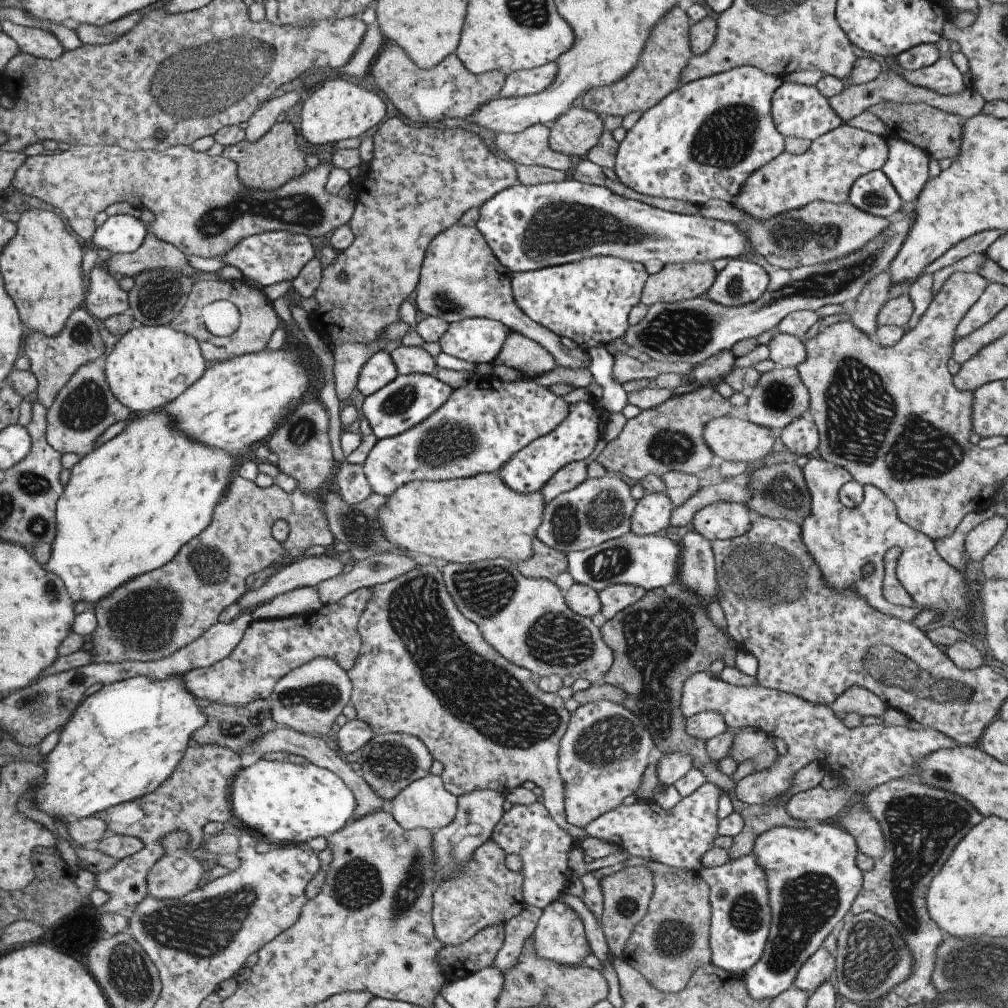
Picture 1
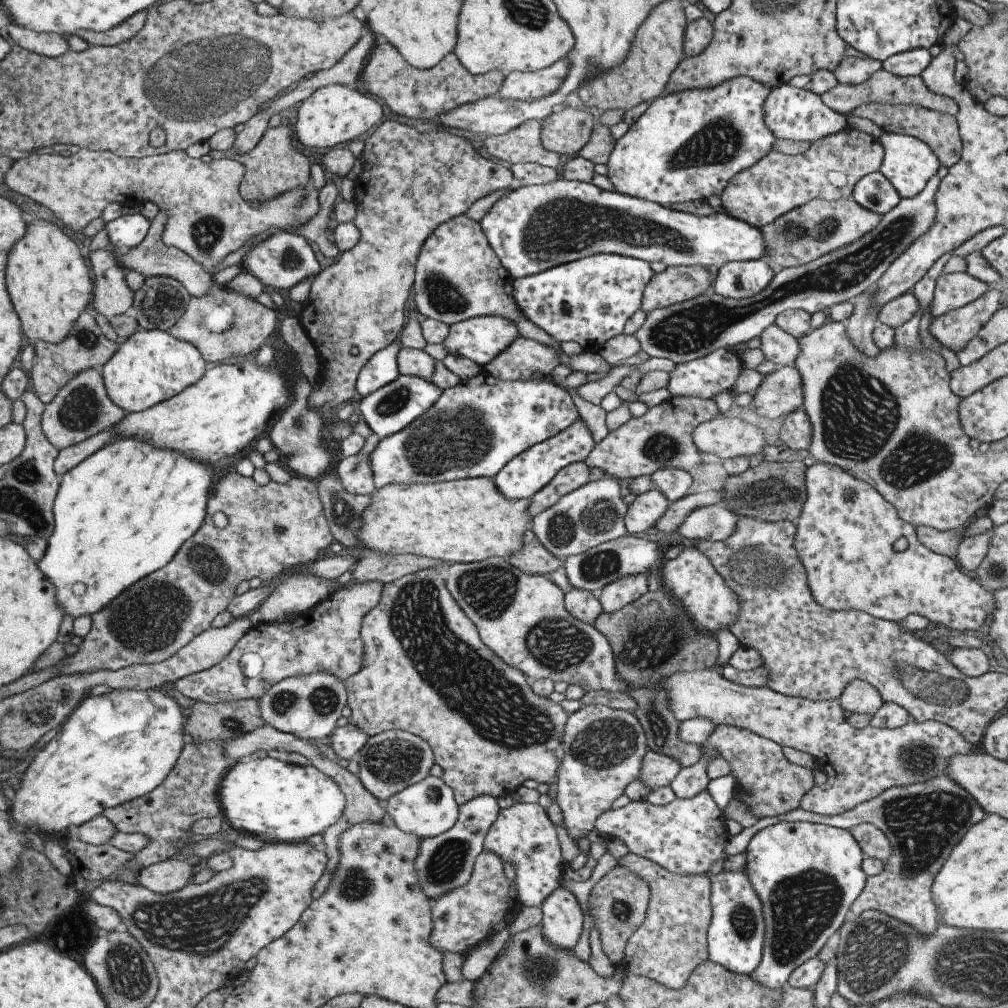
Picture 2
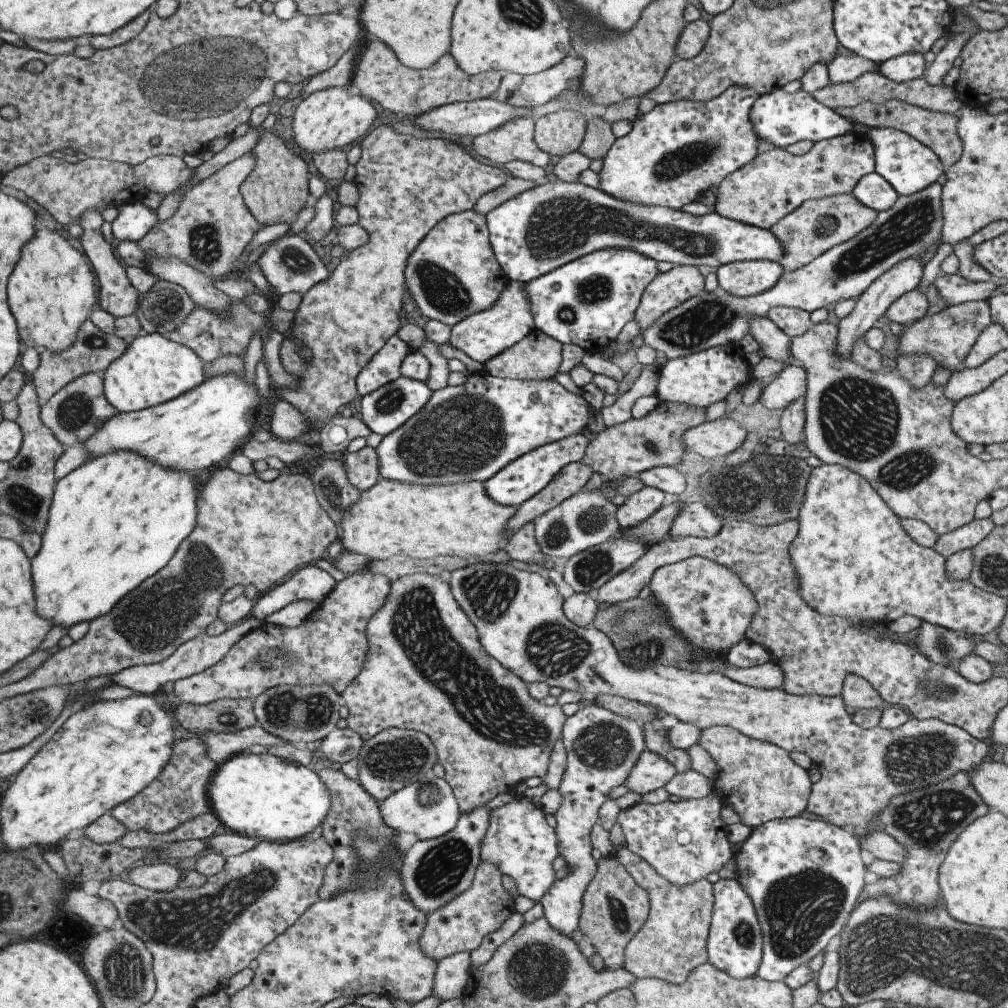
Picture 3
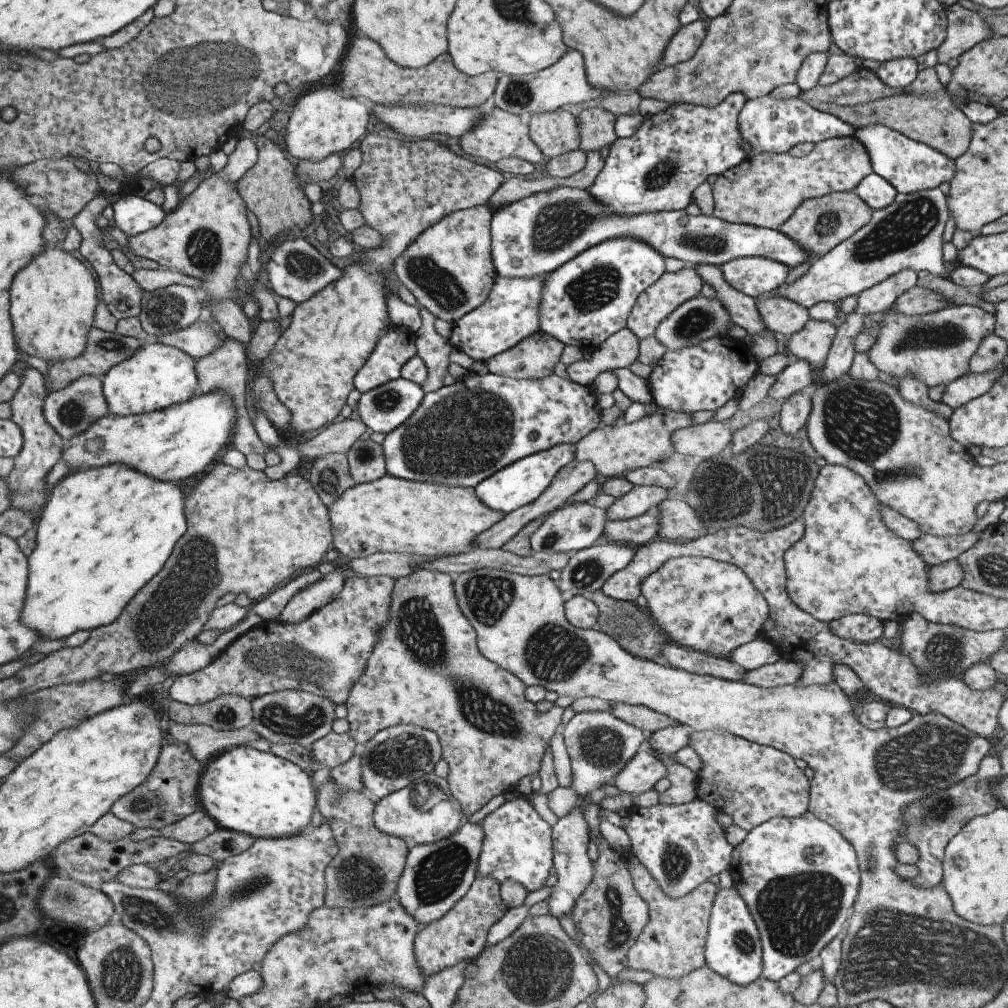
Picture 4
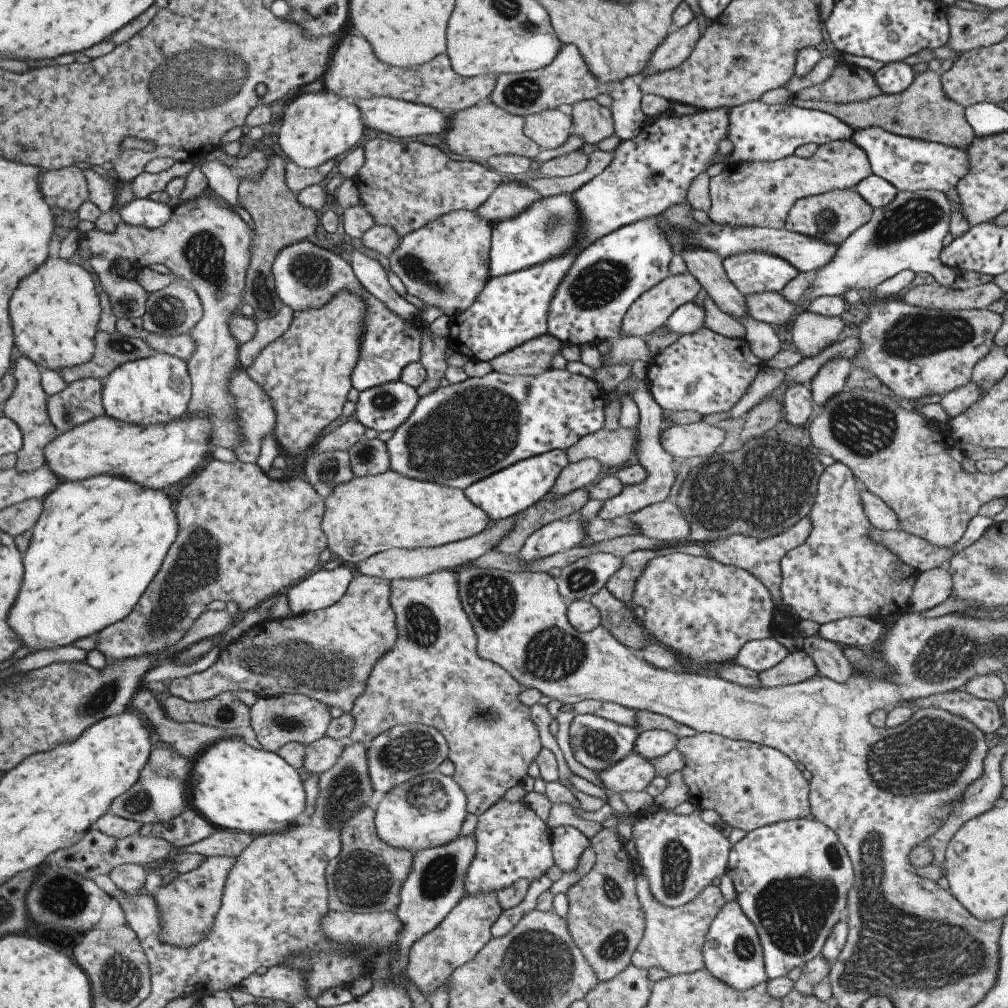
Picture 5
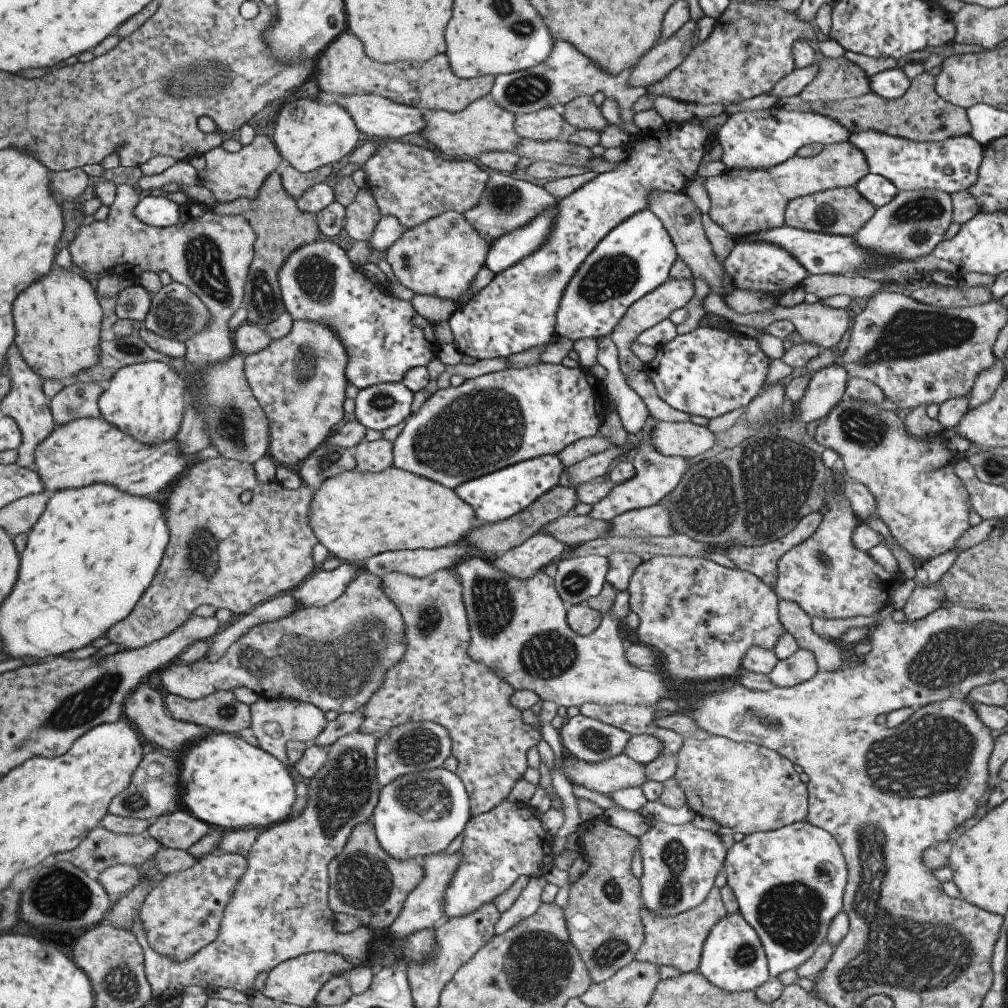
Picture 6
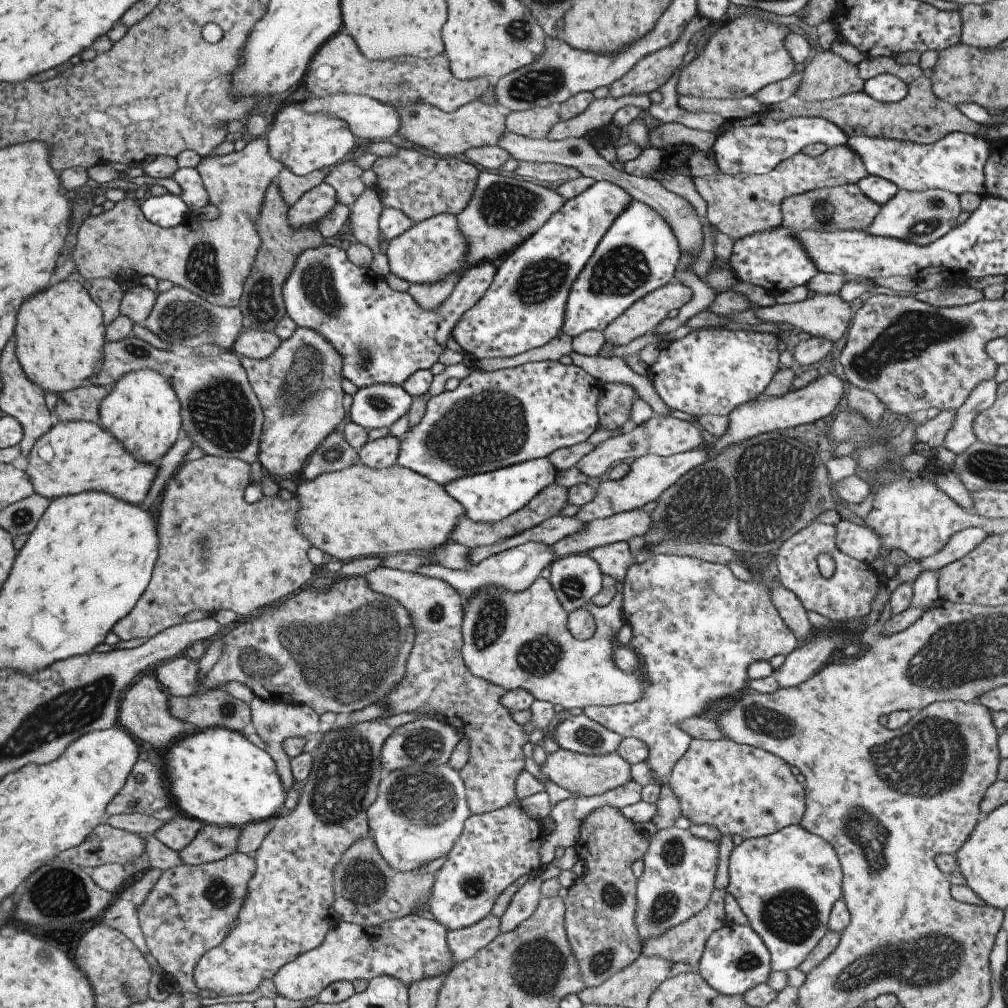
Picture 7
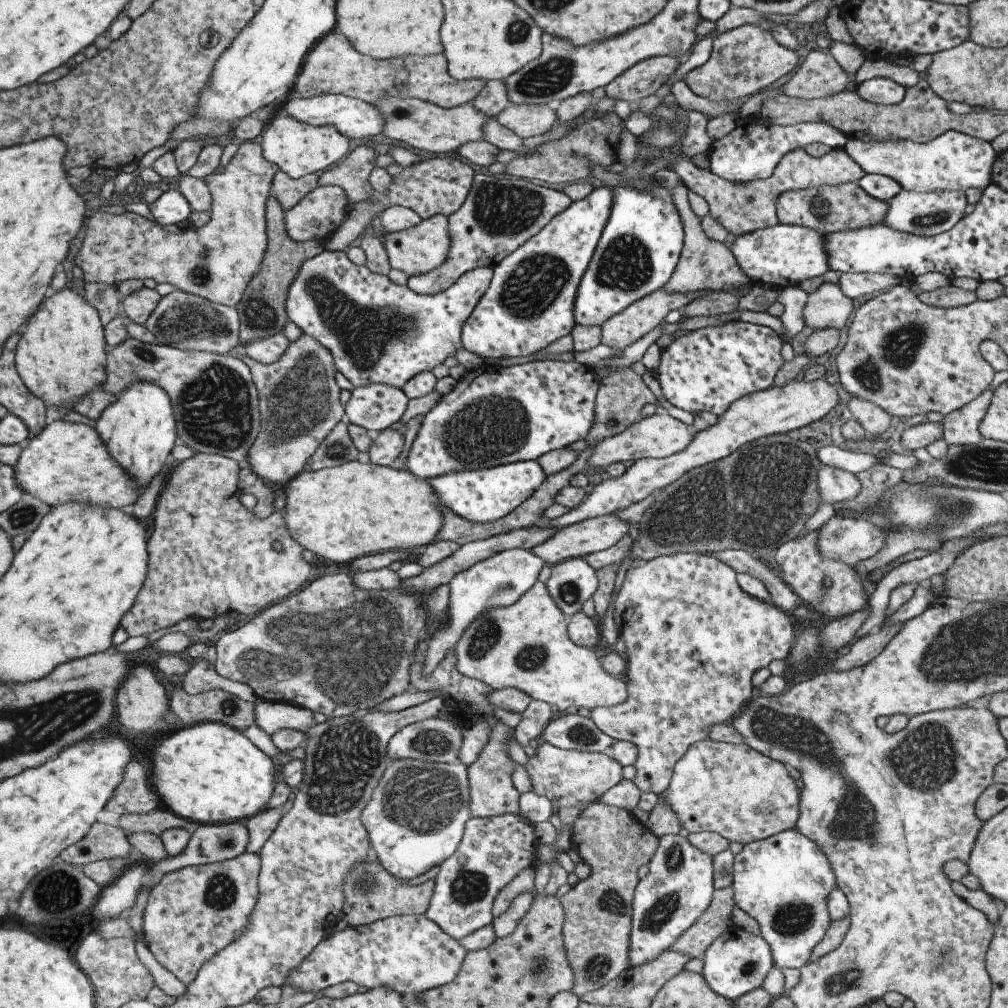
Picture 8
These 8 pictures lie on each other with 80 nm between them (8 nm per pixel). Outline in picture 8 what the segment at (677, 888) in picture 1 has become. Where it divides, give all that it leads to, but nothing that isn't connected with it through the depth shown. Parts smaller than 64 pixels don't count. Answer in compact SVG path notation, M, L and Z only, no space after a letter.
M727 887L724 889L714 890L709 906L703 911L703 914L695 922L676 938L673 945L668 950L682 952L689 955L690 958L699 958L704 955L705 949L731 924L731 915L736 907L732 890Z

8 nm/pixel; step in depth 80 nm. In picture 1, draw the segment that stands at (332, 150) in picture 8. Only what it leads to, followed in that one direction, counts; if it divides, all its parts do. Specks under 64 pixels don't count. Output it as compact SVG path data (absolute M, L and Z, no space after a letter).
M341 77L325 80L301 103L299 134L313 146L323 146L323 144L333 146L343 139L361 138L362 134L369 132L368 130L384 120L387 110L379 94L365 90L364 87L365 82L355 84Z

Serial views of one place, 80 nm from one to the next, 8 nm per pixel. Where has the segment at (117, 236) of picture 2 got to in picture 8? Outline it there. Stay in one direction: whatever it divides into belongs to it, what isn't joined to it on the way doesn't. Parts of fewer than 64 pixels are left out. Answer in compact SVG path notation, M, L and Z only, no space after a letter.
M163 191L150 205L147 205L153 218L161 225L179 224L187 220L192 210L187 199L178 191Z

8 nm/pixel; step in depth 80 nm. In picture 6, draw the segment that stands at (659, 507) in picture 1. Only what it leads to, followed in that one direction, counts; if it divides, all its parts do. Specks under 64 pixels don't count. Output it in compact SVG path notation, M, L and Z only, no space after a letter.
M648 415L648 420L639 434L637 434L639 440L637 440L632 461L634 475L626 481L614 484L603 498L593 503L590 511L586 514L589 518L607 523L614 516L620 515L621 513L657 505L657 502L663 496L669 494L677 486L681 475L691 466L687 464L687 458L678 457L677 455L663 456L650 445L648 436L650 435L650 430L654 422L655 419Z

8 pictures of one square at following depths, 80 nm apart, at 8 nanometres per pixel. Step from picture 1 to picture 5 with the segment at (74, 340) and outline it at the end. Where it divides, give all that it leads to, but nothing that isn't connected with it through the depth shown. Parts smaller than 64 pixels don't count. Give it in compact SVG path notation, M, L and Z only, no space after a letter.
M98 330L94 336L94 356L91 360L83 365L65 367L57 373L67 384L83 379L103 380L115 367L155 353L137 337L126 337L117 332L107 334Z

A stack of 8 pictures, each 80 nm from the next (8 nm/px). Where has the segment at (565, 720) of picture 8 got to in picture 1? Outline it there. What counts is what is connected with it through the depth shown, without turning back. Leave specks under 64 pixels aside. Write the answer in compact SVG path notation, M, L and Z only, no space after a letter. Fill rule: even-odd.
M595 701L579 705L572 713L558 742L558 773L563 787L563 806L566 821L574 827L584 828L595 818L619 806L621 800L634 794L639 780L647 768L647 754L654 747L651 735L642 722L624 705L609 701ZM559 898L552 900L542 908L536 927L532 932L532 952L535 950L536 957L544 960L555 961L557 965L572 967L583 965L582 960L589 947L585 938L585 931L577 913L563 904Z

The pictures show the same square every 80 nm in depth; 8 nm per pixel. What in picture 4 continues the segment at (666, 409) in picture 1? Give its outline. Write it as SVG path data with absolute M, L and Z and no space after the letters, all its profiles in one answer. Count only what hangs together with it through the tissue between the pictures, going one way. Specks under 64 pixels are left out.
M657 409L652 415L641 417L634 423L601 425L574 444L574 460L592 462L596 472L609 477L621 477L627 471L661 464L673 451L670 436L674 430L690 424L690 415L677 411Z

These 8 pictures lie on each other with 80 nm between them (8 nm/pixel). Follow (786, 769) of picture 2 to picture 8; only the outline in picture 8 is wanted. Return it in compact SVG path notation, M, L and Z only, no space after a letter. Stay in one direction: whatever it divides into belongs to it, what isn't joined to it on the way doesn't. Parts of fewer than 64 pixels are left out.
M703 739L691 745L674 764L667 788L662 792L662 802L675 813L680 828L688 833L717 833L728 842L746 845L794 828L799 814L800 792L793 781L783 764L745 743L732 745Z

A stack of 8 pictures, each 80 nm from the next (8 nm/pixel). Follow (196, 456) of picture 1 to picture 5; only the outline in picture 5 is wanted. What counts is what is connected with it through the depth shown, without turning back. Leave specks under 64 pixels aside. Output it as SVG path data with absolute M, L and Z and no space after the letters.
M111 475L59 482L57 488L43 498L42 511L32 526L31 544L25 554L27 582L23 582L23 594L19 594L15 610L11 610L15 634L19 634L24 646L31 650L49 650L72 645L125 618L157 574L177 529L174 502L161 491Z

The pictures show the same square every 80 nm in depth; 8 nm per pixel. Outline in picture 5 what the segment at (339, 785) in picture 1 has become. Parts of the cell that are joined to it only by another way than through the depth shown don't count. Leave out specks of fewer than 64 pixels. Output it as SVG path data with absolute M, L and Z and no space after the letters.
M235 735L216 740L205 747L191 760L191 768L186 778L189 793L188 806L199 813L213 827L238 830L252 836L276 833L287 830L291 825L304 819L304 792L299 774L289 766L277 753L253 748Z

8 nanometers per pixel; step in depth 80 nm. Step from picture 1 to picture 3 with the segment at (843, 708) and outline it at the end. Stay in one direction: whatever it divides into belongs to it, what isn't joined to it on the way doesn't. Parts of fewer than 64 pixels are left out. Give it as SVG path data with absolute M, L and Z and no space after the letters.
M850 674L845 676L840 692L842 701L850 712L859 709L883 708L885 703L873 690L873 687L860 676Z

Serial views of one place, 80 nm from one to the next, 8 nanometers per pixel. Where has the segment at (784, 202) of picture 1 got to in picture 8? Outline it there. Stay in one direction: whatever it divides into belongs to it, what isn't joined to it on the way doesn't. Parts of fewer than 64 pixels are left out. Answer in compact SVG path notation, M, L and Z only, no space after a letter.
M797 147L779 159L769 178L732 185L716 177L711 171L696 167L691 161L681 157L683 156L668 156L670 162L665 166L670 168L672 163L672 169L688 190L703 198L708 204L709 214L726 228L729 239L777 224L775 201L783 191L856 182L865 174L844 150L831 150L822 157L813 158L804 151L804 147Z

